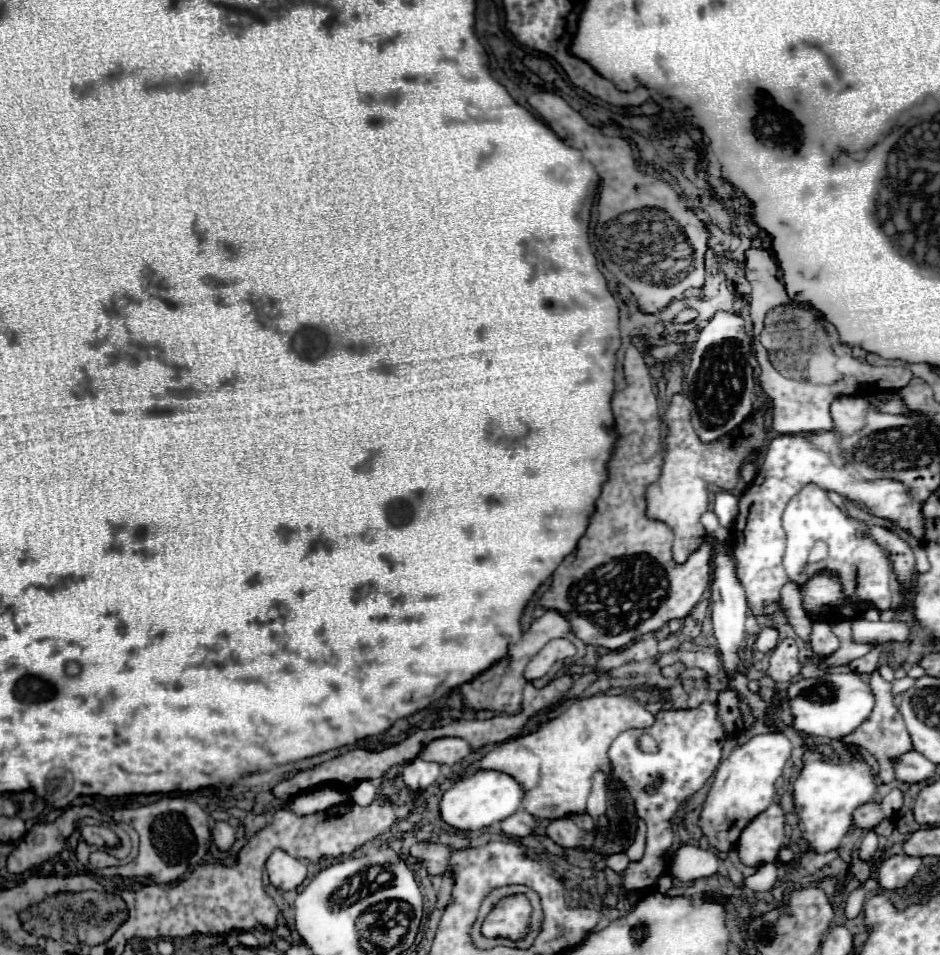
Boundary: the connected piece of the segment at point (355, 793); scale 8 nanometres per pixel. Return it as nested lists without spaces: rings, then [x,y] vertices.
[[[363,780],[363,782],[357,782],[355,786],[351,786],[349,796],[351,796],[351,800],[353,800],[355,804],[359,804],[359,806],[367,806],[367,804],[371,804],[371,802],[375,800],[375,796],[377,796],[377,788],[375,788],[373,782]]]

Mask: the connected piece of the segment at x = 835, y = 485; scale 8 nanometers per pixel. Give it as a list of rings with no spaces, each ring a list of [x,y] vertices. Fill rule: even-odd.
[[[777,436],[767,452],[765,460],[753,480],[753,484],[739,498],[739,516],[733,526],[733,546],[737,558],[737,576],[745,586],[749,606],[753,614],[773,614],[779,608],[779,590],[789,582],[781,558],[785,552],[785,532],[781,528],[781,514],[787,502],[807,484],[815,482],[823,490],[835,490],[843,498],[857,502],[875,516],[889,518],[897,526],[909,530],[915,538],[923,538],[923,514],[921,504],[913,502],[903,484],[893,480],[867,482],[849,474],[845,466],[837,466],[829,454],[813,450],[803,436]]]

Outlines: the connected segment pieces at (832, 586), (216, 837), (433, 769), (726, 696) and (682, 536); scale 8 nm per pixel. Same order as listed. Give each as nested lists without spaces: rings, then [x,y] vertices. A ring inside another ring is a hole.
[[[819,572],[807,584],[803,584],[801,596],[803,596],[803,608],[809,616],[825,614],[833,606],[843,604],[843,592],[841,592],[839,578],[829,572]]]
[[[223,820],[215,822],[211,834],[213,834],[213,842],[215,842],[221,850],[229,850],[229,848],[233,846],[233,842],[235,842],[235,832],[233,832],[233,828],[231,828],[227,822],[223,822]]]
[[[421,758],[411,760],[403,770],[403,782],[411,788],[411,792],[425,790],[431,782],[435,782],[441,774],[441,766],[437,762],[423,762]]]
[[[733,690],[719,692],[717,706],[719,706],[719,720],[723,722],[727,734],[735,734],[735,732],[743,730],[743,716],[739,710],[737,694]]]
[[[673,396],[673,400],[675,402],[671,402],[669,410],[665,412],[667,436],[665,436],[661,478],[647,488],[645,498],[647,498],[647,518],[665,522],[673,530],[675,534],[673,560],[683,564],[705,542],[707,532],[701,528],[699,522],[699,516],[709,506],[705,484],[717,484],[723,490],[733,490],[739,482],[739,468],[743,460],[755,450],[759,452],[765,450],[765,426],[763,426],[763,414],[757,412],[753,414],[753,418],[747,418],[737,430],[733,430],[729,440],[725,436],[715,444],[703,444],[693,432],[687,398]]]

